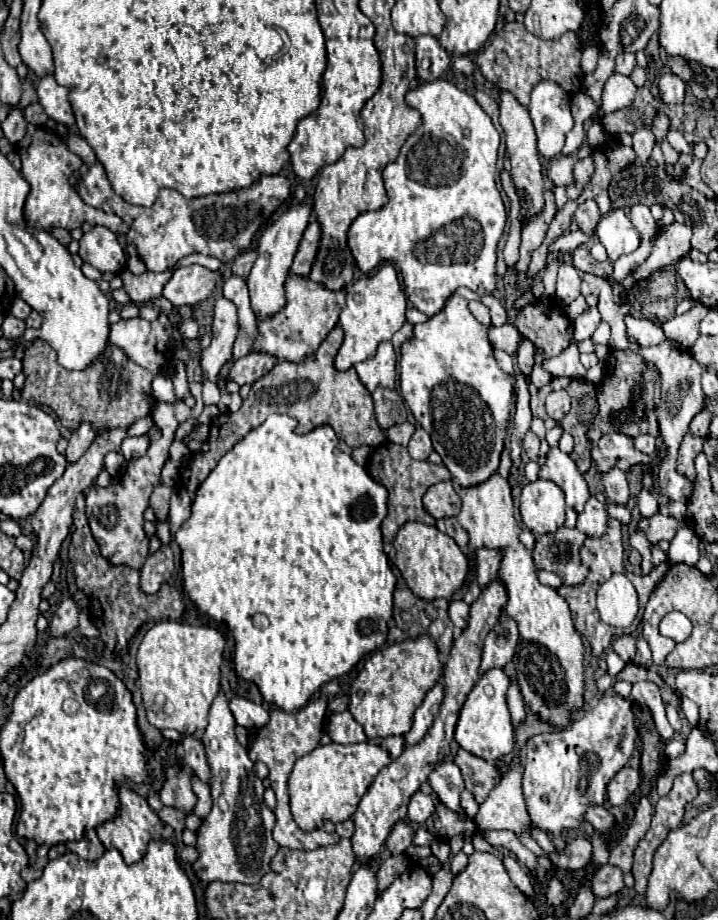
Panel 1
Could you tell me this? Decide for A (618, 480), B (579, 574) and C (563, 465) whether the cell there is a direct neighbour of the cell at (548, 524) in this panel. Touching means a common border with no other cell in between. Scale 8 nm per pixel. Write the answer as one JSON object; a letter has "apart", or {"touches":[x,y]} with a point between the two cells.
{"A":"apart","B":{"touches":[550,532]},"C":{"touches":[558,486]}}

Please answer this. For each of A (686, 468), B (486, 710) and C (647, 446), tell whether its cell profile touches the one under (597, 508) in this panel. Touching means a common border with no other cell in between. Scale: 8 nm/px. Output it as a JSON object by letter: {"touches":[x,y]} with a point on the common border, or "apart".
{"A":"apart","B":"apart","C":"apart"}

